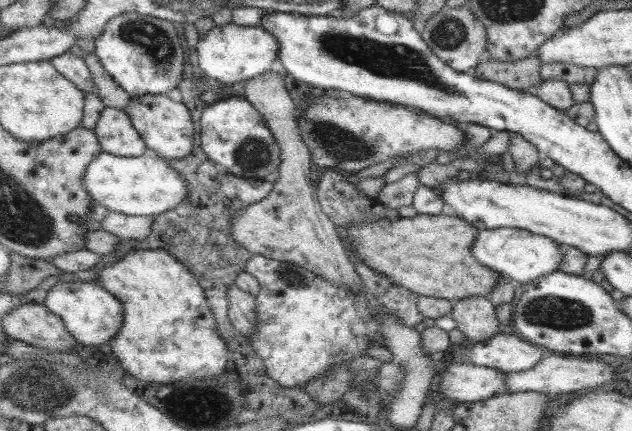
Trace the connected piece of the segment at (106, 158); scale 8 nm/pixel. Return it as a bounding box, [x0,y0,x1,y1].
[83,151,187,216]

